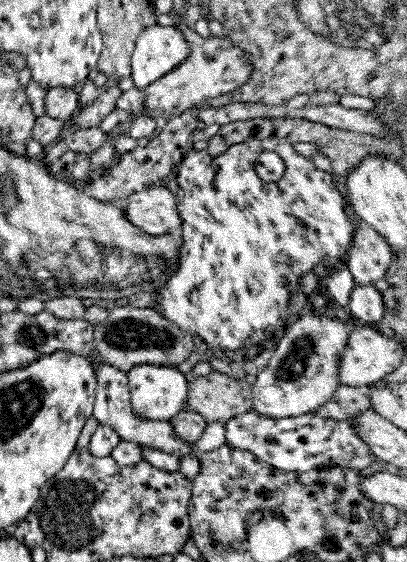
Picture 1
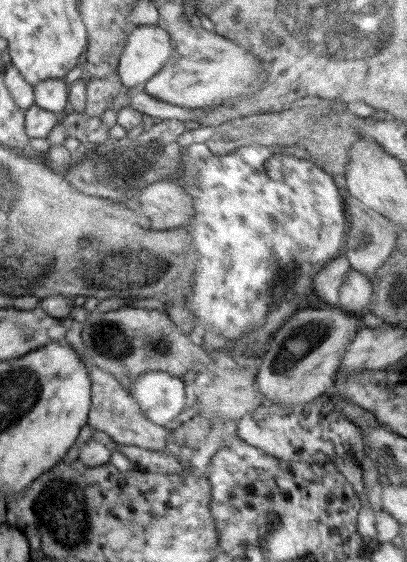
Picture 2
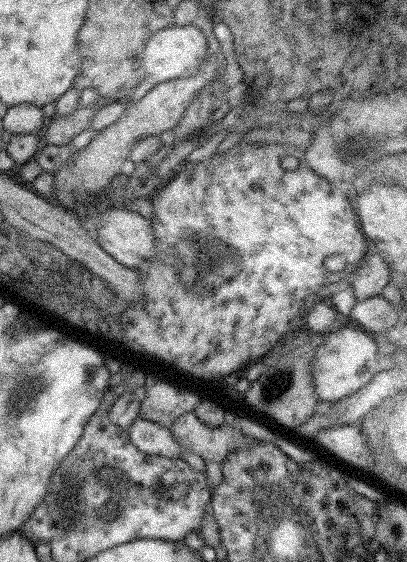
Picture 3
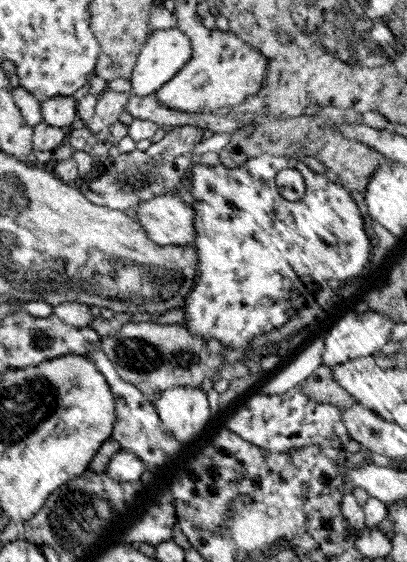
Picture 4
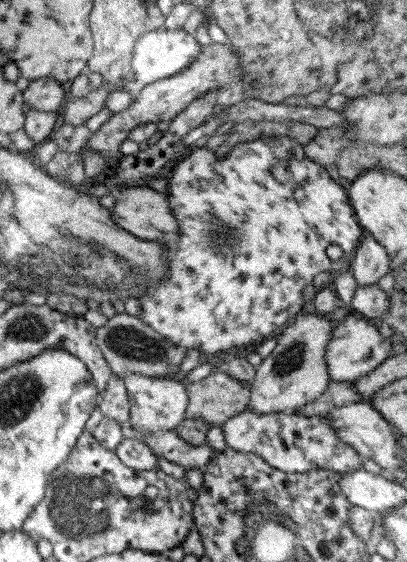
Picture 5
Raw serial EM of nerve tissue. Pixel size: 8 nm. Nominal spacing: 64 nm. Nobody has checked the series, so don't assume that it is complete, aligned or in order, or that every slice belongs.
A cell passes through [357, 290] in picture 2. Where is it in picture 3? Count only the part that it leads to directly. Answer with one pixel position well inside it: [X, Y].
[376, 317]

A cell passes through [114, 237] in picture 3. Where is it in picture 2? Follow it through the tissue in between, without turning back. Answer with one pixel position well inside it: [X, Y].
[167, 205]

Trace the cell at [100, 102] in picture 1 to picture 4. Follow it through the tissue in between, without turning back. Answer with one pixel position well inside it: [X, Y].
[111, 104]

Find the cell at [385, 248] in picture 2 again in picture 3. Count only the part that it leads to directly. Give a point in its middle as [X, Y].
[372, 279]

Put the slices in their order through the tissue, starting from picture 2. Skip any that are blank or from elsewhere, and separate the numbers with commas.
2, 4, 1, 5, 3

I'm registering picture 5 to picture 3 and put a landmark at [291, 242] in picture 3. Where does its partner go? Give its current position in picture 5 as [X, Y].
[300, 227]

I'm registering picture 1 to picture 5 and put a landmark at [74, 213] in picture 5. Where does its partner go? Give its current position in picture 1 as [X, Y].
[77, 213]

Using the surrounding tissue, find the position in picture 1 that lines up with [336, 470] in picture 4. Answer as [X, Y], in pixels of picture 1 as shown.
[364, 484]

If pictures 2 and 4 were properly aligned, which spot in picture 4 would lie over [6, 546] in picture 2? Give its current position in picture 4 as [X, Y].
[23, 558]

